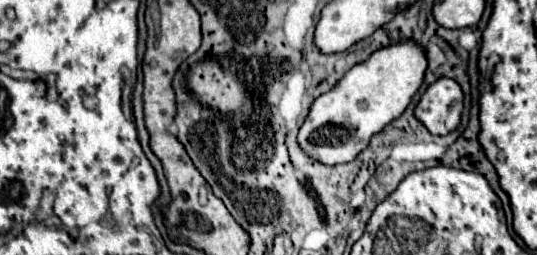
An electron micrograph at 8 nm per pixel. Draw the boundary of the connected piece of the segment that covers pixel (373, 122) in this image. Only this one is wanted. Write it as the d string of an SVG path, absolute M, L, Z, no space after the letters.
M402 41L386 49L378 49L368 61L354 65L340 83L320 95L298 131L298 145L304 153L314 155L324 165L338 165L356 159L368 147L374 133L404 113L410 99L424 81L426 53L414 41Z

